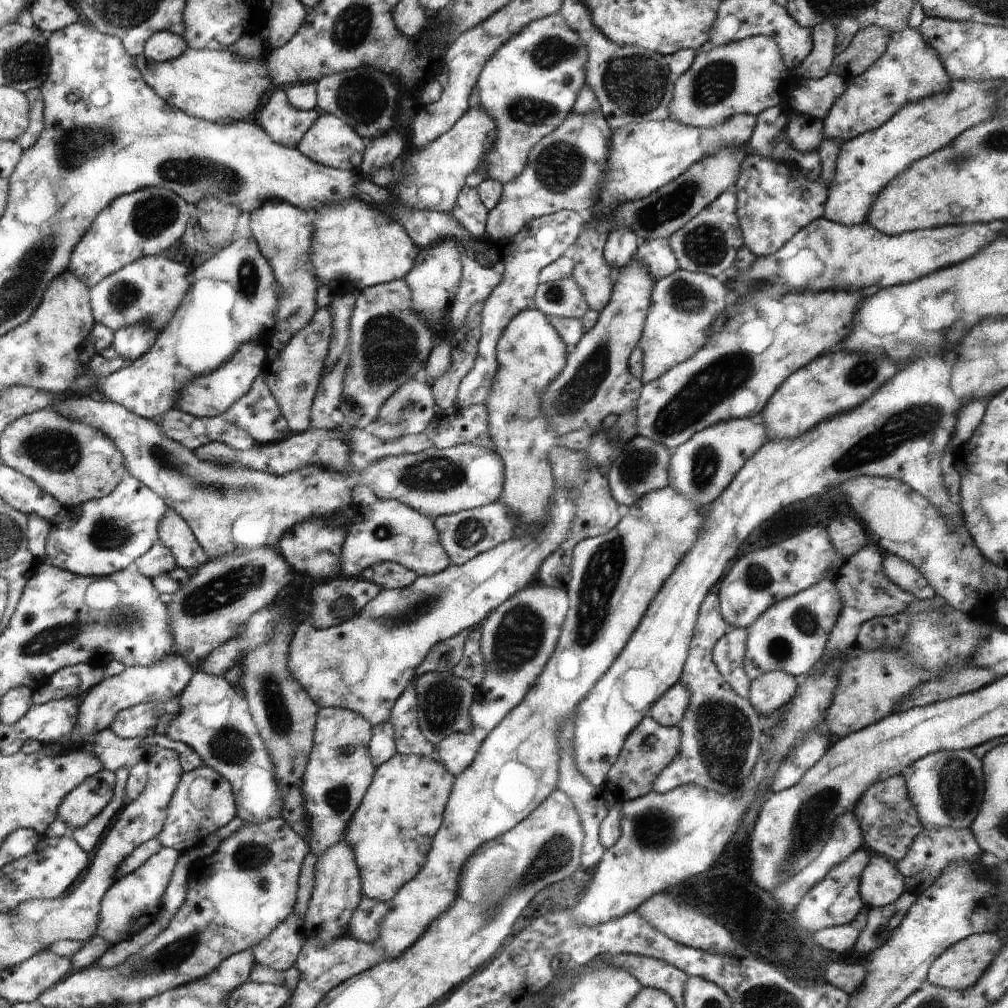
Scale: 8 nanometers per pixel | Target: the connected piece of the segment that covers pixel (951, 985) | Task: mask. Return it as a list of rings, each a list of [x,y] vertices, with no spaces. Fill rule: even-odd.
[[[993,932],[970,935],[949,946],[930,966],[926,983],[947,989],[963,989],[972,986],[992,964],[1002,950],[1000,937]]]

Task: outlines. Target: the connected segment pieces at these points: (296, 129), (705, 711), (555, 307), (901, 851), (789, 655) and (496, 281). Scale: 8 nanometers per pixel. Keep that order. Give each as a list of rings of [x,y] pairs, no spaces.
[[[278,87],[265,101],[257,122],[277,143],[296,149],[319,115],[318,108],[307,111],[294,108],[288,102],[285,88]]]
[[[716,591],[710,592],[702,601],[694,634],[689,644],[689,655],[685,662],[681,679],[689,688],[689,703],[682,720],[677,724],[682,733],[679,753],[653,782],[653,790],[657,793],[667,793],[682,785],[696,785],[712,789],[719,793],[727,793],[740,788],[740,785],[752,774],[757,758],[761,753],[762,741],[769,730],[769,722],[752,706],[748,698],[743,699],[720,674],[717,664],[713,661],[713,648],[719,638],[728,632],[729,626],[721,615],[721,602]]]
[[[574,278],[540,282],[535,294],[536,309],[547,317],[581,319],[589,309],[587,300]]]
[[[902,774],[887,778],[886,781],[870,786],[852,808],[854,816],[860,823],[863,834],[864,847],[871,854],[882,855],[894,864],[902,860],[913,843],[914,837],[922,832],[916,807],[912,804],[905,778]]]
[[[822,579],[818,584],[778,601],[765,610],[747,629],[747,641],[743,669],[753,681],[768,671],[784,671],[799,679],[807,677],[825,656],[828,637],[841,611],[841,598],[835,582]]]
[[[464,255],[463,281],[456,293],[455,308],[451,312],[451,326],[458,330],[474,305],[483,304],[490,293],[502,282],[502,270],[480,266],[474,258]]]

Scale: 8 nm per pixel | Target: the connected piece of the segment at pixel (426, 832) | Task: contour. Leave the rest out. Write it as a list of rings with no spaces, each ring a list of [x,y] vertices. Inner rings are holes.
[[[397,752],[378,767],[362,804],[347,826],[345,837],[355,853],[360,874],[363,875],[365,897],[390,903],[399,890],[420,872],[430,850],[432,837],[442,826],[442,812],[448,802],[448,794],[453,789],[452,784],[455,784],[455,780],[451,771],[440,762],[432,760],[432,755],[403,755]]]

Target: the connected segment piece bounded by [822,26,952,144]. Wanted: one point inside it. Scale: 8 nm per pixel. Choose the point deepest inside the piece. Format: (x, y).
(910, 68)

